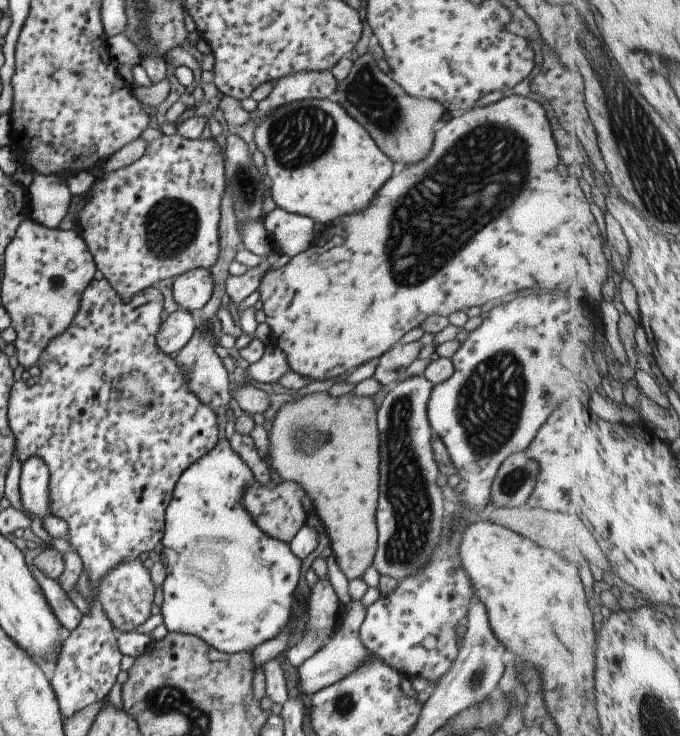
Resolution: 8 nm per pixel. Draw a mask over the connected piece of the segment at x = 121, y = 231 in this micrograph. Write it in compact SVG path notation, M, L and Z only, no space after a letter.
M176 133L173 136L163 135L159 139L150 142L146 153L140 160L134 164L110 172L105 175L104 180L94 188L93 198L88 205L80 213L80 218L76 227L76 232L84 240L90 253L93 255L93 260L97 270L100 270L104 275L104 279L114 288L115 292L123 298L124 301L131 300L131 297L147 287L154 285L155 282L179 276L190 270L198 268L210 269L218 262L220 254L220 205L224 192L225 184L225 159L224 152L219 148L208 134L204 134L200 139L184 139Z

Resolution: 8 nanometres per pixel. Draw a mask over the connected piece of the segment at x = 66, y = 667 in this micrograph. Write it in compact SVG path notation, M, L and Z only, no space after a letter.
M96 600L89 606L90 614L83 615L78 627L62 642L61 656L48 671L52 674L50 684L56 692L63 719L70 719L89 705L106 700L121 671L123 655L117 646L119 633Z

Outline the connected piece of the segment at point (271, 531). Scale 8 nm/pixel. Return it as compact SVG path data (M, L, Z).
M254 477L243 492L241 504L265 536L289 544L307 522L308 517L302 504L305 496L306 492L299 483L286 480L278 484L272 481L261 483Z

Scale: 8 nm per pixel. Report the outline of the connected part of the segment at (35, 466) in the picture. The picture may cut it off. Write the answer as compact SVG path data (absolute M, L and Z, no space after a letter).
M32 455L22 463L20 478L20 501L30 517L44 523L50 516L50 476L49 469L38 455Z

